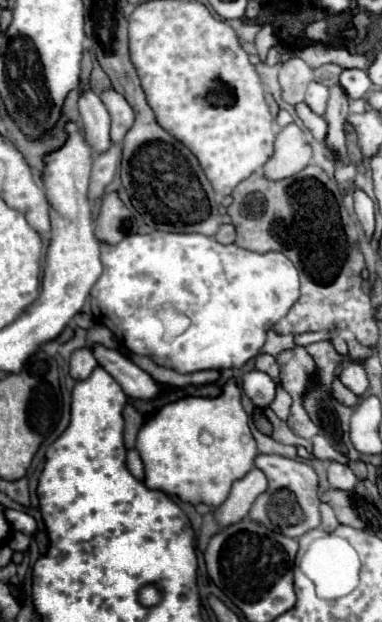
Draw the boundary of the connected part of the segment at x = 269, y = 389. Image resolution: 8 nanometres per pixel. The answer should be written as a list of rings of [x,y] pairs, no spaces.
[[[251,371],[243,377],[243,391],[257,407],[267,407],[275,397],[275,383],[267,373]]]

